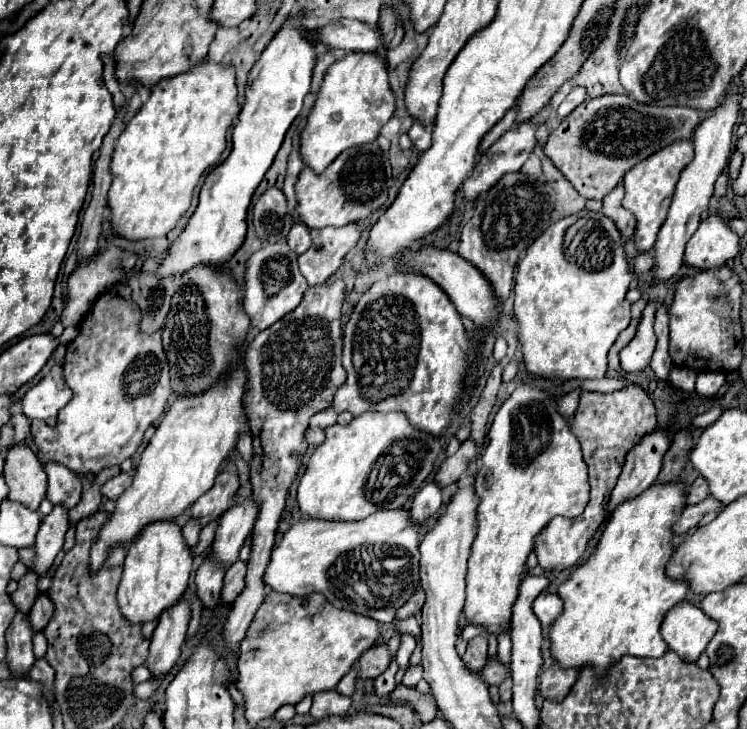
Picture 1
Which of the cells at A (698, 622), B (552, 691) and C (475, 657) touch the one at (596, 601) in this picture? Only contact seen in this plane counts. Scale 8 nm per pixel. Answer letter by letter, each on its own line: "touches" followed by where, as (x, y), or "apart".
A: touches (661, 624)
B: touches (566, 667)
C: apart

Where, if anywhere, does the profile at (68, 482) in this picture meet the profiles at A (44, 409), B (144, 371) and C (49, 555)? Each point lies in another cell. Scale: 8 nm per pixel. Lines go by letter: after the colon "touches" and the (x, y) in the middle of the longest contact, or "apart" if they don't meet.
A: apart
B: touches (63, 465)
C: touches (63, 505)

